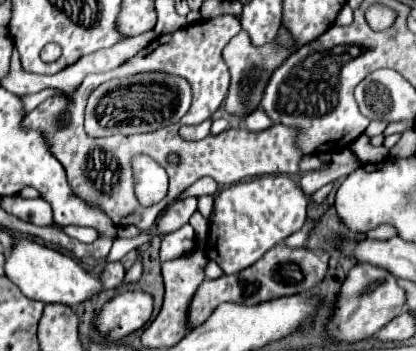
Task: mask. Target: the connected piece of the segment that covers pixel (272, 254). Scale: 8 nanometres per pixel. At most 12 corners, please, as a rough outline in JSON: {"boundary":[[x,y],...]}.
{"boundary":[[270,248],[256,264],[204,280],[190,328],[222,302],[260,304],[306,294],[328,274],[308,248]]}

